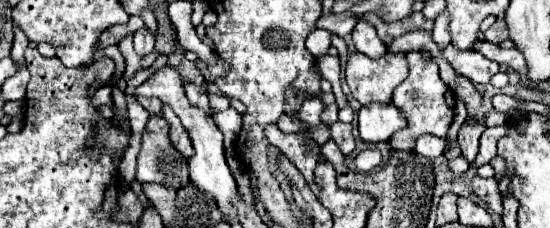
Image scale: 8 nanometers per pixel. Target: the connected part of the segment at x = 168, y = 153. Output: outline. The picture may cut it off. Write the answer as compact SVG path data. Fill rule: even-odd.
M162 114L150 116L142 136L136 180L142 184L166 182L170 188L178 190L184 182L188 182L188 162L170 144L168 130L170 124L162 118Z

